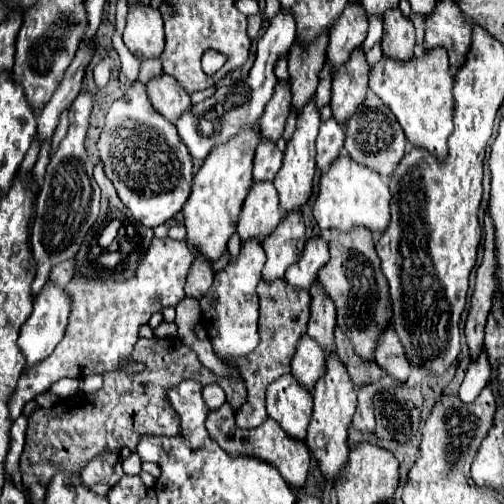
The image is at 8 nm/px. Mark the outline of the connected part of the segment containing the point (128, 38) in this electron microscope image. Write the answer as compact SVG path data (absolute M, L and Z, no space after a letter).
M132 7L124 29L124 43L138 59L154 59L164 51L164 25L158 9Z

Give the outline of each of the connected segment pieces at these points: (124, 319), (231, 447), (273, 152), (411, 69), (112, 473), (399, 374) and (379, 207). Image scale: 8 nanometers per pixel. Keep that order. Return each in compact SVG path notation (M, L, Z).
M170 237L152 239L146 257L140 261L136 275L128 281L98 281L88 277L72 279L64 291L72 301L72 311L68 317L68 327L64 339L58 343L54 353L28 369L8 399L10 419L16 421L22 407L36 395L48 391L52 383L62 377L82 379L86 375L114 371L122 357L130 357L136 341L138 327L148 323L154 313L162 313L168 307L176 307L184 299L184 283L192 267L194 253L186 249L184 241L174 241Z
M222 405L220 409L212 411L206 419L206 429L210 433L210 437L230 455L230 457L240 457L240 455L246 455L246 457L256 457L260 461L266 461L270 465L274 465L280 475L284 477L284 481L288 485L300 485L304 487L306 485L306 479L308 479L308 467L310 467L310 453L306 449L306 445L298 445L298 441L290 441L290 437L286 437L286 433L282 433L282 427L270 419L270 421L264 421L264 425L258 425L254 429L240 429L234 421L234 411L230 409L230 405Z
M260 143L256 147L254 155L254 167L252 167L252 179L254 181L272 181L282 165L282 151L276 145Z
M440 47L434 51L426 51L424 57L406 63L382 57L382 61L376 63L370 71L370 89L394 113L406 133L408 143L432 153L436 159L448 157L448 137L454 127L452 83L454 77L450 73L448 55Z
M102 453L100 457L94 457L94 461L90 461L84 471L80 473L80 479L86 487L90 487L92 493L106 497L108 491L120 481L120 477L124 475L122 471L122 459L120 455L114 453Z
M390 325L382 335L384 337L378 339L376 363L392 379L396 379L400 383L406 383L406 379L410 375L410 363L406 361L402 343L398 341L398 335L394 333L394 327Z
M338 157L334 165L330 165L330 169L320 177L320 191L314 203L314 217L320 229L336 229L340 233L348 233L356 227L366 227L374 235L382 235L390 225L388 183L364 165L358 165L348 157Z

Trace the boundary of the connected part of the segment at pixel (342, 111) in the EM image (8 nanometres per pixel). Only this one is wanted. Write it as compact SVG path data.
M356 49L350 55L346 69L334 73L330 107L332 107L332 117L340 125L346 125L346 121L354 115L356 107L364 101L368 91L368 71L370 67L366 63L366 55L360 49Z

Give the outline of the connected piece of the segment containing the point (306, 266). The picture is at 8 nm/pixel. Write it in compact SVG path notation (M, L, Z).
M320 237L308 239L300 261L294 263L286 271L286 281L294 289L306 289L306 291L310 291L310 287L318 279L318 271L322 269L322 265L328 263L328 259L330 259L330 253L328 253L326 241L320 239Z

